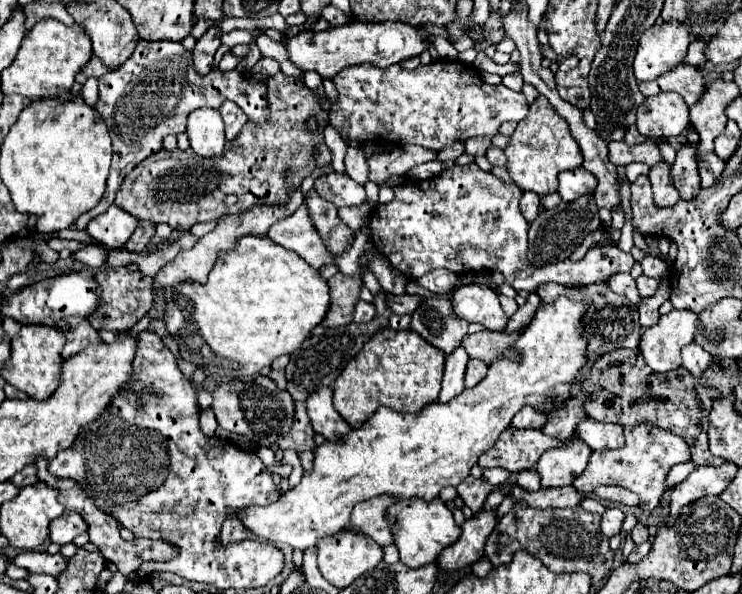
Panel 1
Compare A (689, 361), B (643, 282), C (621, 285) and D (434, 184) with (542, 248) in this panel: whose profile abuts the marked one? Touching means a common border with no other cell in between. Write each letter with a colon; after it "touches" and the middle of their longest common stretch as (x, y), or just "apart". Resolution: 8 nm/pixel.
A: apart
B: apart
C: apart
D: touches (534, 264)

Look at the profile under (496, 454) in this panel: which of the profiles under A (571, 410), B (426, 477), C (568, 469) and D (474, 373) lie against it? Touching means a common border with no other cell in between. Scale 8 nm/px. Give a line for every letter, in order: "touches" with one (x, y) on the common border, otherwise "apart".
A: touches (552, 437)
B: touches (493, 445)
C: touches (547, 450)
D: apart

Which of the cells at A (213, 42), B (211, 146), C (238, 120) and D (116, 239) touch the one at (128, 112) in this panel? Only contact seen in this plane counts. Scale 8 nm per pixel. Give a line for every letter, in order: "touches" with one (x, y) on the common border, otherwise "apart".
A: touches (196, 68)
B: touches (194, 110)
C: touches (237, 106)
D: touches (93, 218)

